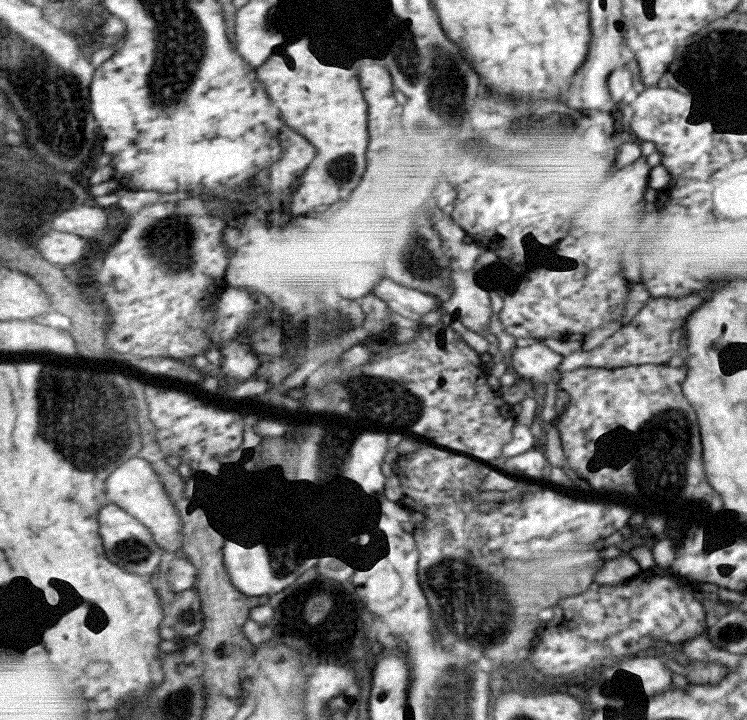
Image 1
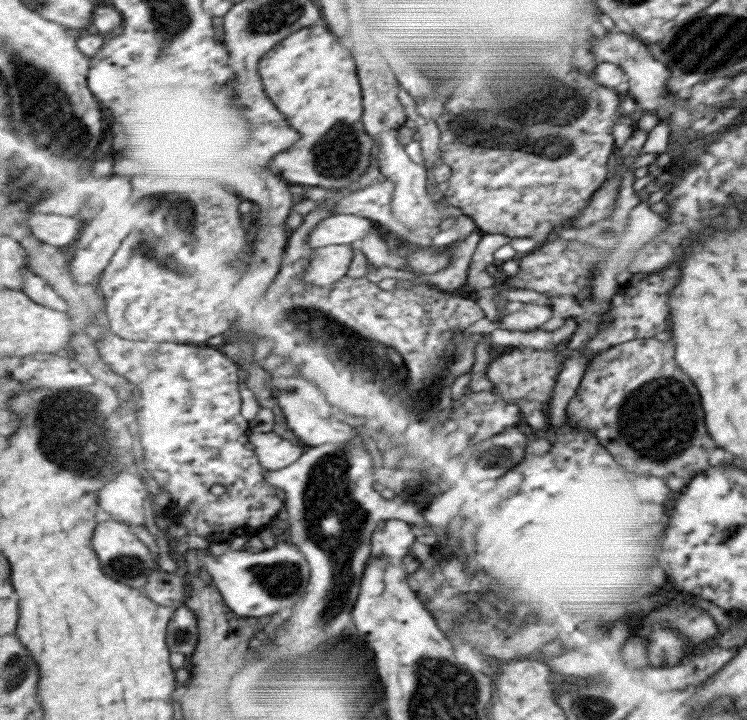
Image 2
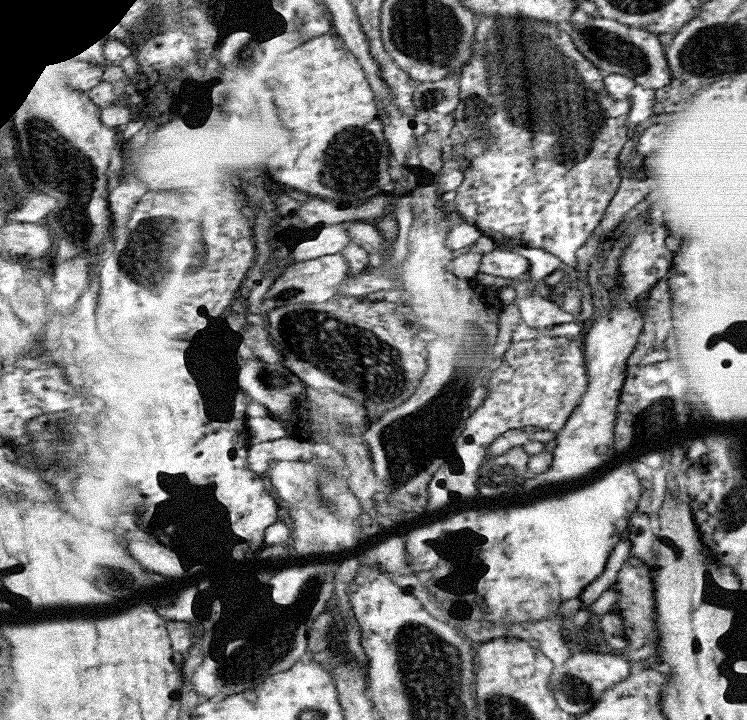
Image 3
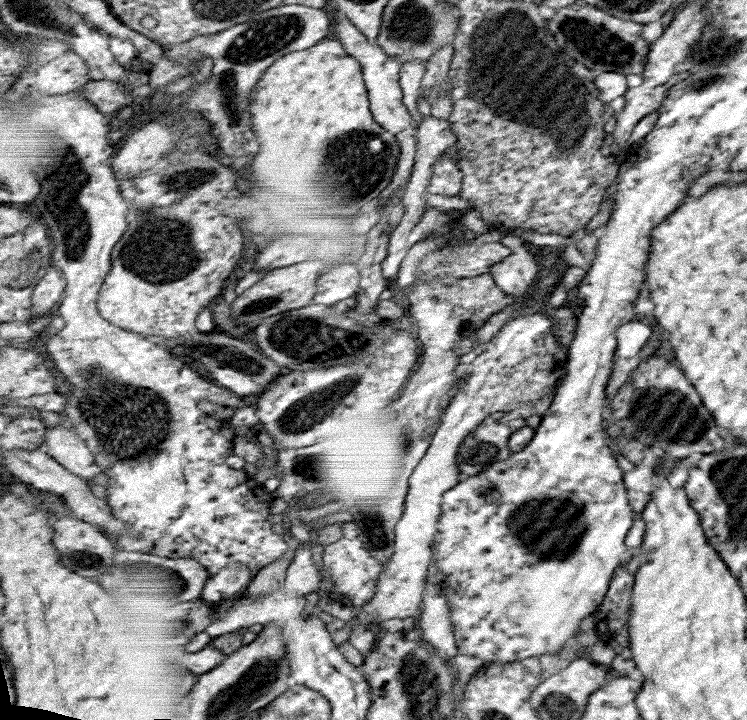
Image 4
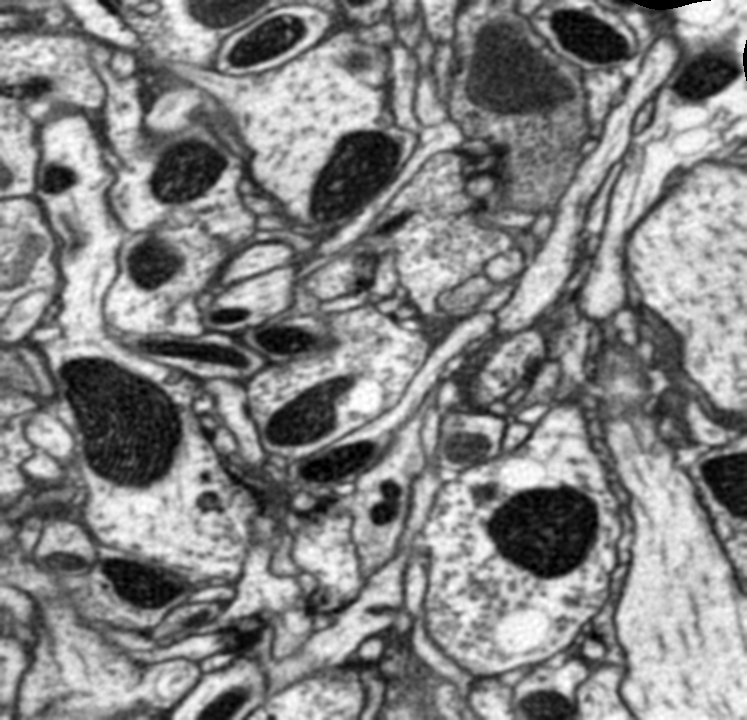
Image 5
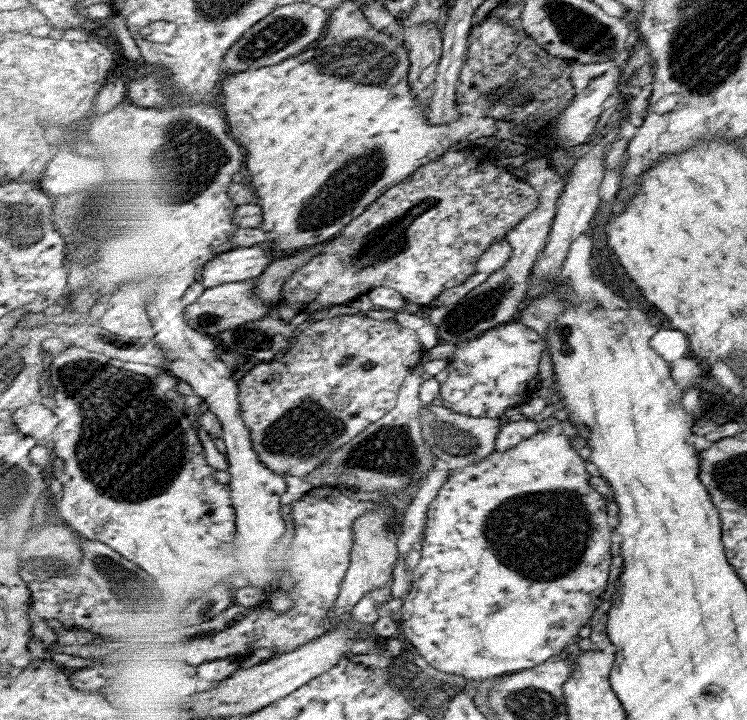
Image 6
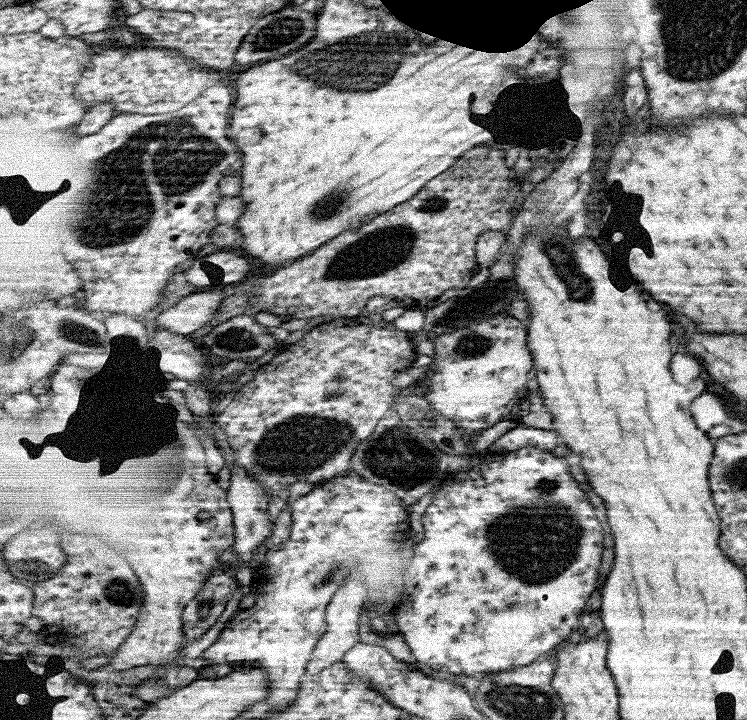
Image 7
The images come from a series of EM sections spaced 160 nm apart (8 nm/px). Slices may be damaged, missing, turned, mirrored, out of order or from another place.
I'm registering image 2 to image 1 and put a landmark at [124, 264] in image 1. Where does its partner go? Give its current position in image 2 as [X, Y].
[136, 248]

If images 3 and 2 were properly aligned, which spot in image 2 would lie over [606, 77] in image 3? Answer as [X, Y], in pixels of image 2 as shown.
[595, 69]

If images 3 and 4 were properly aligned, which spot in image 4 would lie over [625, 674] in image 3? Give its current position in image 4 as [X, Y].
[624, 687]

